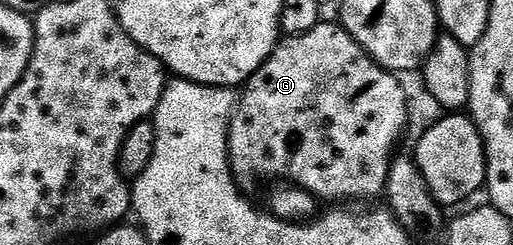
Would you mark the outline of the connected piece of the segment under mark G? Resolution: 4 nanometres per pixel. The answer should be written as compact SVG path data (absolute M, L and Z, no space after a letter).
M322 20L310 32L302 32L291 36L281 37L277 42L274 52L262 65L248 77L242 87L233 112L228 130L228 164L232 168L232 176L241 187L247 188L255 184L259 178L272 178L268 180L283 180L285 183L301 186L309 190L317 200L328 201L328 204L356 204L363 198L380 198L384 193L388 168L392 163L396 145L400 137L405 137L408 129L408 113L406 112L406 96L400 79L393 71L384 70L372 57L358 45L343 26L335 21Z

